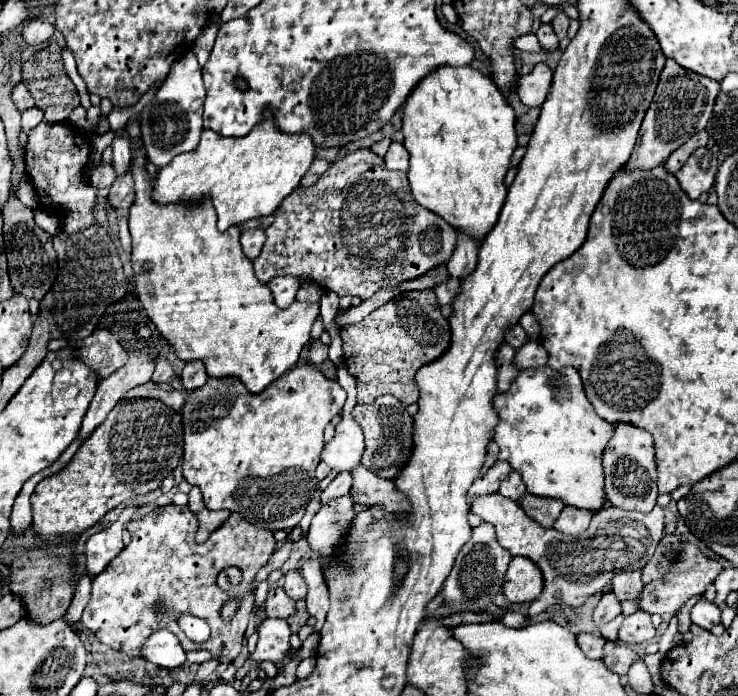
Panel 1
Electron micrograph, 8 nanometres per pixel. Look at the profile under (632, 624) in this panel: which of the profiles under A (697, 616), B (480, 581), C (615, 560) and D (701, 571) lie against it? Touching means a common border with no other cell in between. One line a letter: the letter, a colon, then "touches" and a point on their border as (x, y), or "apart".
A: apart
B: apart
C: apart
D: touches (644, 611)

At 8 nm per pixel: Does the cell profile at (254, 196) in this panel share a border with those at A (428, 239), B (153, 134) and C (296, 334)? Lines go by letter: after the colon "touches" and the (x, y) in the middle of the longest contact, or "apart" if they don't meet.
A: touches (285, 198)
B: touches (184, 152)
C: touches (195, 203)

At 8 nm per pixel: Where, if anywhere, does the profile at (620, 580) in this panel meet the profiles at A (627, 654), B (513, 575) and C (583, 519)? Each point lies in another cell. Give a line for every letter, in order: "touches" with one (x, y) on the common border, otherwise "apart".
A: apart
B: apart
C: apart

